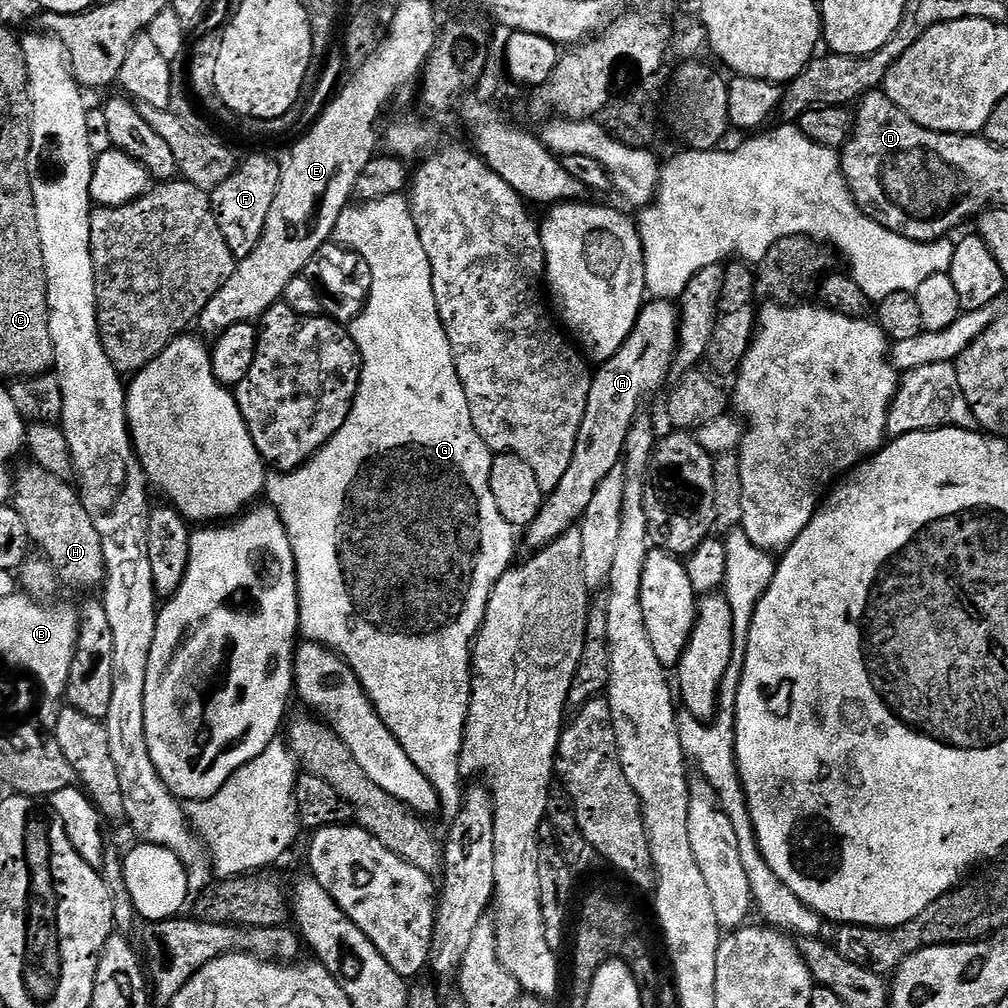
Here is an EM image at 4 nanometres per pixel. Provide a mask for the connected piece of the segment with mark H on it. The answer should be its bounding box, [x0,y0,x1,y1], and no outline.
[12,464,106,590]

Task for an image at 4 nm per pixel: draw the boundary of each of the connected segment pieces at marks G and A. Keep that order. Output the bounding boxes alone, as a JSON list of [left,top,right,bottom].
[[264,194,517,822],[526,299,680,549]]

